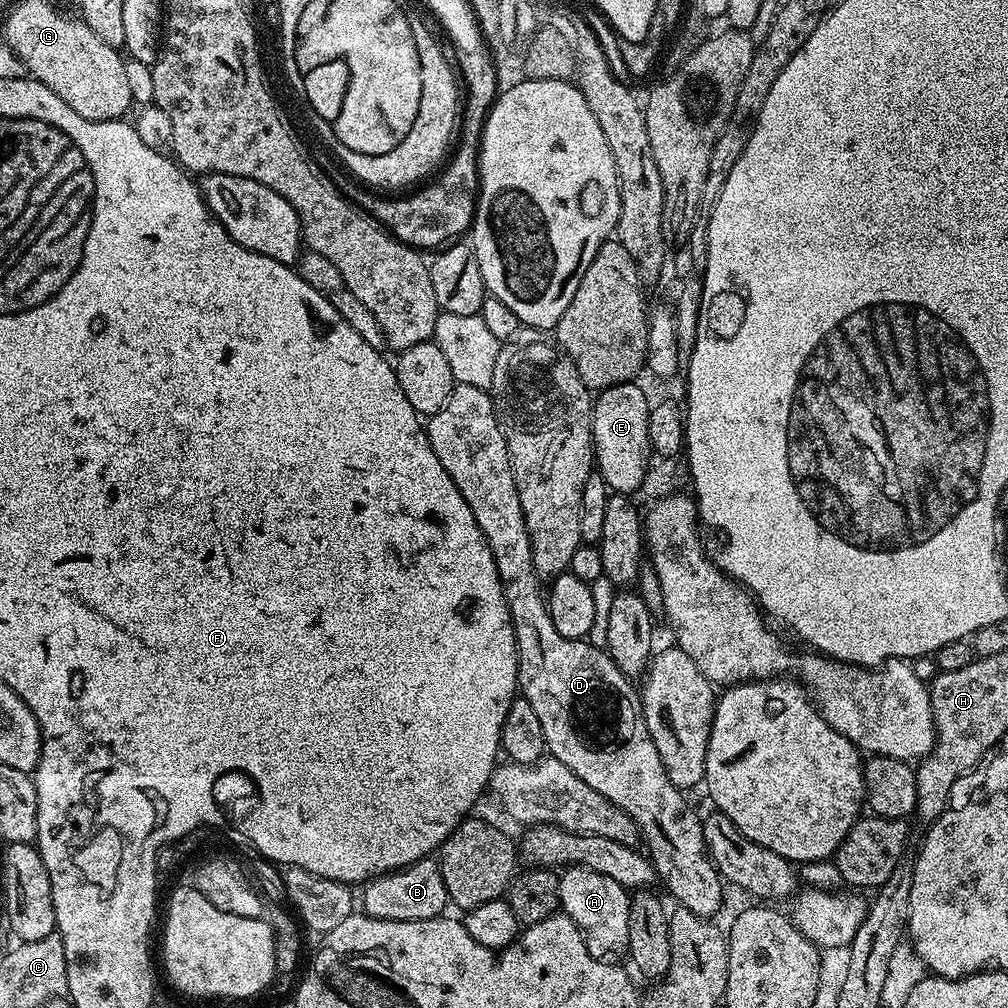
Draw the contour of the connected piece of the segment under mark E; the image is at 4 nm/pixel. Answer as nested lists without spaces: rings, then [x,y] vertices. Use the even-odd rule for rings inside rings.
[[[629,382],[605,388],[592,405],[590,439],[594,464],[609,489],[616,494],[636,494],[640,487],[645,487],[648,460],[653,455],[648,433],[650,399],[638,385]]]

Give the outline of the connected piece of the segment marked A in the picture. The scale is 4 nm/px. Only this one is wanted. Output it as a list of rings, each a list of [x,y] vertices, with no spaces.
[[[568,866],[559,873],[560,878],[560,907],[563,915],[580,927],[580,931],[587,934],[593,941],[597,940],[604,948],[627,949],[628,946],[628,902],[629,889],[623,888],[614,878],[606,874],[598,874],[590,866]]]

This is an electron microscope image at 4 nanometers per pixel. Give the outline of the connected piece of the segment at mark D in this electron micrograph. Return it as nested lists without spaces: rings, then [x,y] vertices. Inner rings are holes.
[[[457,383],[446,406],[442,406],[438,414],[427,417],[426,431],[434,454],[438,454],[438,462],[442,462],[442,466],[446,466],[446,474],[454,478],[462,498],[466,498],[474,518],[478,518],[478,526],[494,554],[498,578],[502,582],[512,629],[516,635],[518,692],[522,699],[534,706],[538,714],[542,734],[546,734],[547,755],[578,774],[578,778],[582,778],[586,786],[598,790],[602,798],[614,802],[614,806],[618,806],[634,821],[642,837],[642,844],[644,840],[643,847],[656,869],[659,883],[668,887],[669,894],[677,900],[675,903],[679,907],[705,918],[715,917],[715,912],[724,904],[726,884],[720,875],[720,869],[712,863],[712,858],[704,846],[701,813],[696,813],[688,805],[688,800],[684,797],[687,795],[681,788],[674,786],[674,782],[670,782],[666,766],[662,766],[658,746],[654,746],[654,738],[650,738],[650,734],[644,731],[641,693],[632,689],[633,681],[624,676],[622,670],[618,670],[618,666],[603,647],[595,648],[588,644],[587,639],[562,638],[562,634],[554,630],[554,622],[548,613],[545,589],[540,589],[542,577],[536,573],[534,566],[532,539],[528,537],[528,527],[522,514],[508,443],[491,395],[478,386]]]

